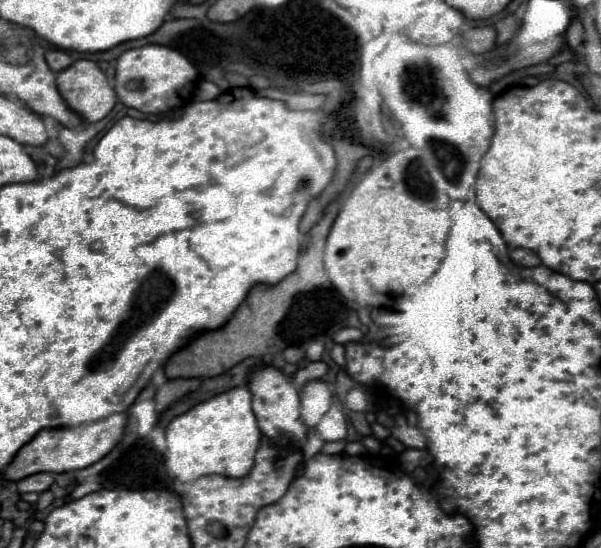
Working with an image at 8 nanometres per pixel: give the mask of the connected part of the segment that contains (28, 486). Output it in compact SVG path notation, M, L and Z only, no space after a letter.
M37 473L37 475L31 475L31 477L25 477L23 481L17 483L19 487L19 493L43 493L51 487L53 483L53 475L51 473Z

